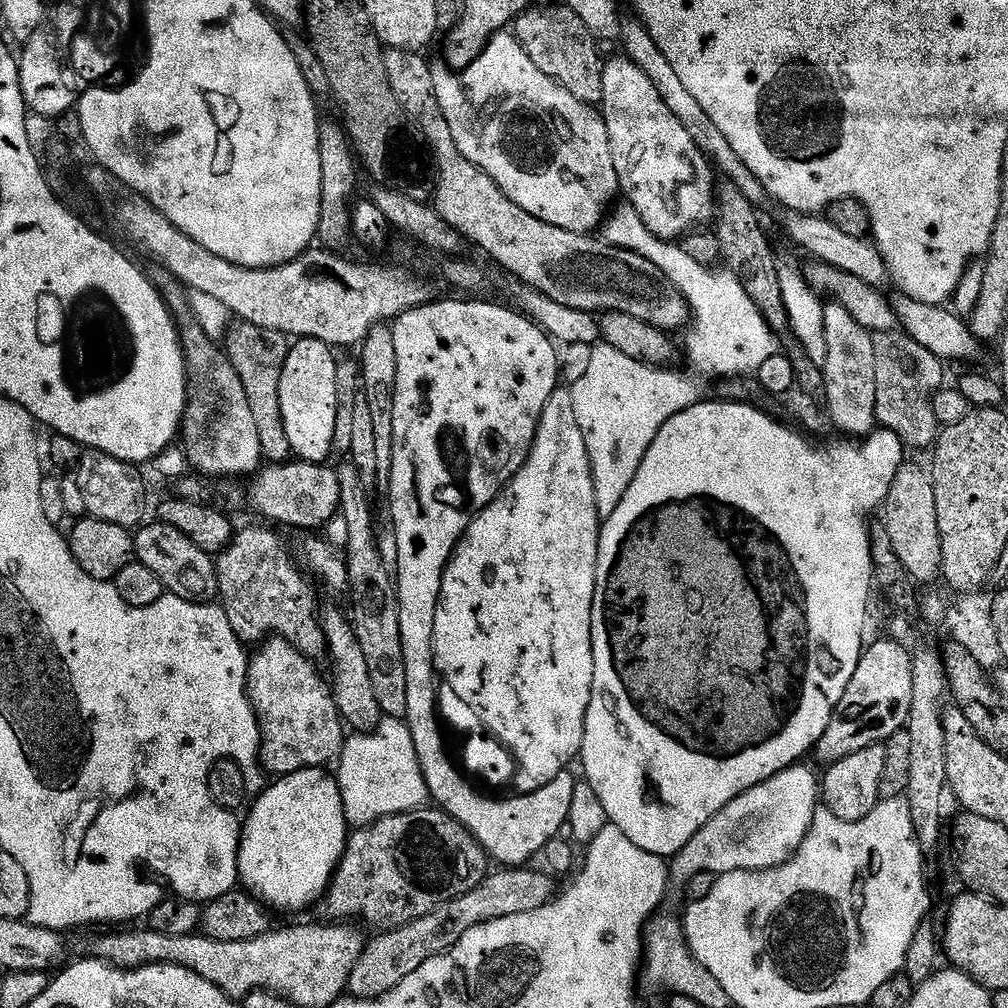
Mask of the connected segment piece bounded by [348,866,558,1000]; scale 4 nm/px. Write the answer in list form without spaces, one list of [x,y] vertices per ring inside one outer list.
[[[504,866],[496,871],[485,876],[483,882],[474,886],[474,890],[470,890],[450,902],[439,904],[430,914],[401,928],[384,930],[373,935],[376,937],[373,940],[371,937],[365,943],[362,954],[350,974],[348,992],[357,1000],[377,1000],[390,990],[394,990],[394,986],[398,986],[398,982],[402,982],[402,978],[410,978],[410,974],[414,974],[414,970],[418,970],[418,966],[422,966],[430,958],[442,955],[443,952],[449,952],[458,942],[458,938],[462,938],[462,934],[466,934],[466,930],[470,930],[474,926],[482,926],[486,922],[494,922],[498,918],[510,918],[510,914],[530,914],[534,910],[546,906],[558,895],[557,881],[543,870],[535,872],[532,866]]]

